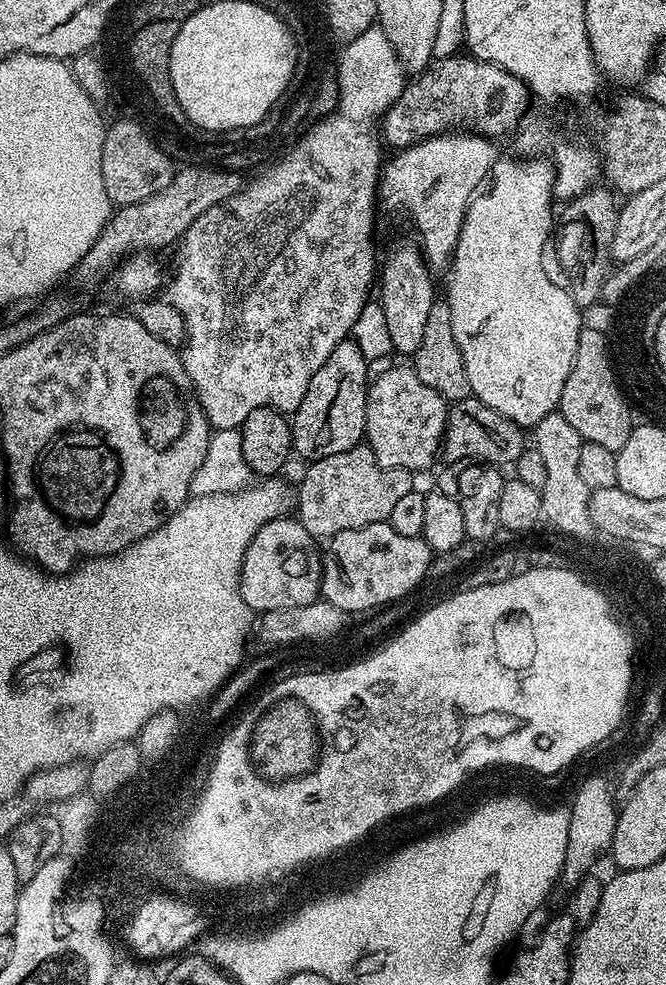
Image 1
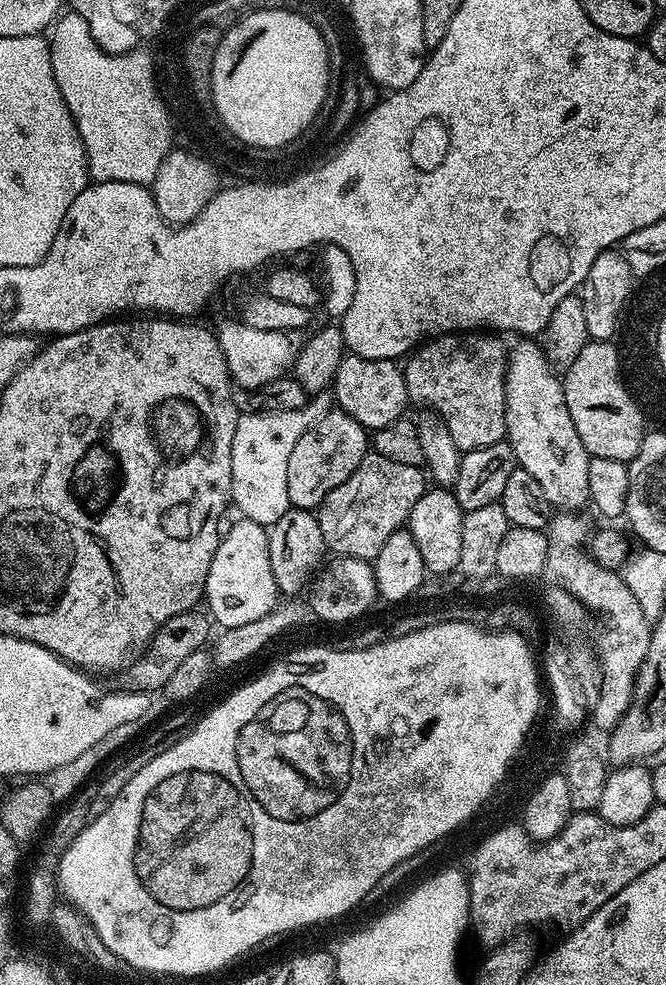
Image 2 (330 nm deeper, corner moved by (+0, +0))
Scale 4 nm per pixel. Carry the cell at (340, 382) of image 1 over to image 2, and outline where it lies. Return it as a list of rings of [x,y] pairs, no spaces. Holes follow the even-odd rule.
[[[333,410],[327,412],[294,446],[290,453],[290,462],[286,465],[286,494],[289,505],[293,509],[319,509],[320,503],[364,460],[370,452],[370,432],[364,428],[350,414]]]

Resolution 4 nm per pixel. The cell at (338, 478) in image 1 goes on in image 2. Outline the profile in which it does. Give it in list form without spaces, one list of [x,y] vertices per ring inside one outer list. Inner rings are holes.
[[[375,454],[365,456],[358,470],[354,470],[354,474],[350,474],[350,478],[342,482],[342,486],[330,490],[327,498],[320,503],[318,517],[327,551],[336,556],[375,561],[378,550],[382,550],[386,538],[390,538],[390,534],[401,531],[407,525],[410,510],[414,510],[414,502],[422,498],[424,491],[426,476],[420,468],[402,466],[402,462],[390,462],[390,458],[382,458]]]

